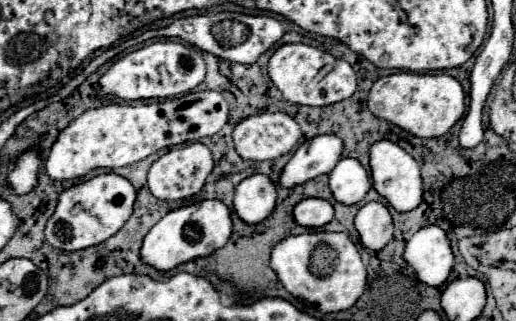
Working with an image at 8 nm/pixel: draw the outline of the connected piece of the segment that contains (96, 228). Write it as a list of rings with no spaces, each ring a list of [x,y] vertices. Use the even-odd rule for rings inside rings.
[[[102,172],[86,182],[74,184],[60,192],[56,210],[44,230],[46,240],[62,250],[82,250],[96,246],[114,236],[126,224],[126,220],[130,220],[136,197],[137,191],[132,182],[114,172]]]

